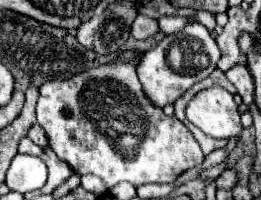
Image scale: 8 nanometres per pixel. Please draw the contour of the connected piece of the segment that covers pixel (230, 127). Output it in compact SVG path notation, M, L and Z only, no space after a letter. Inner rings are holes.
M220 86L198 92L186 106L186 118L212 138L240 138L242 122L232 94Z

